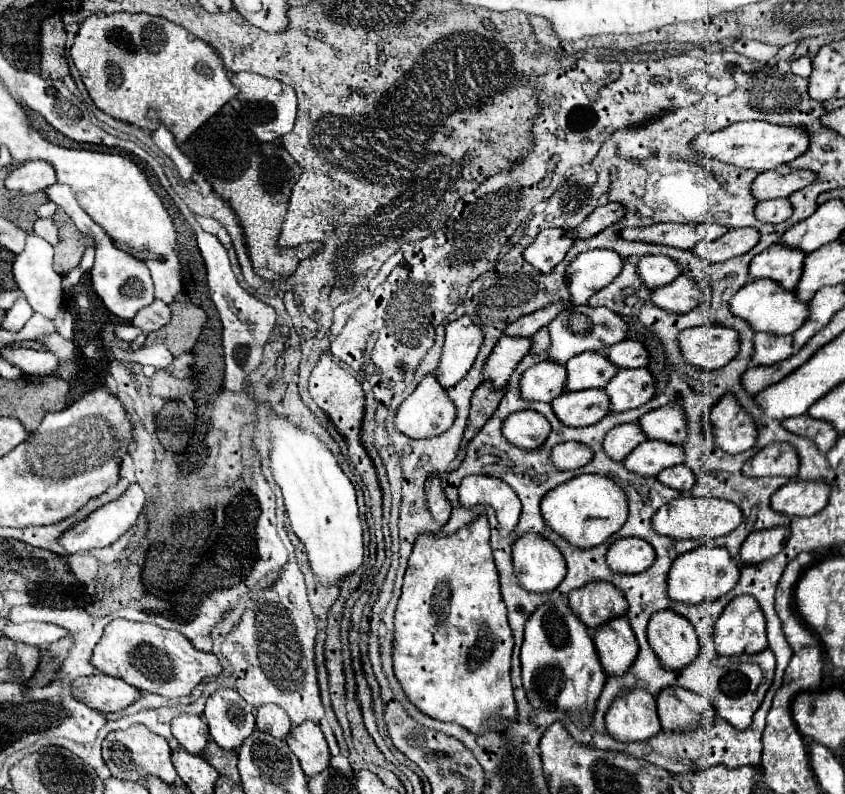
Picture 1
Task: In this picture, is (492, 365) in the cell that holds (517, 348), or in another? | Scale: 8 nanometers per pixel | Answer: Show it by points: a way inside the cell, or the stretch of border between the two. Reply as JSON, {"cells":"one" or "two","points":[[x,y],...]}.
{"cells":"one","points":[[505,356]]}

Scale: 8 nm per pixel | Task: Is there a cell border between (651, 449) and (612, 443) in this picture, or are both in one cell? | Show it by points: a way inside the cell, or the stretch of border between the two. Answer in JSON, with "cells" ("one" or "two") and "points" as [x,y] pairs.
{"cells":"two","points":[[622,462],[628,457],[628,454],[631,454],[636,449],[636,446],[639,446],[640,444],[642,444],[642,442],[645,442],[647,439]]}

